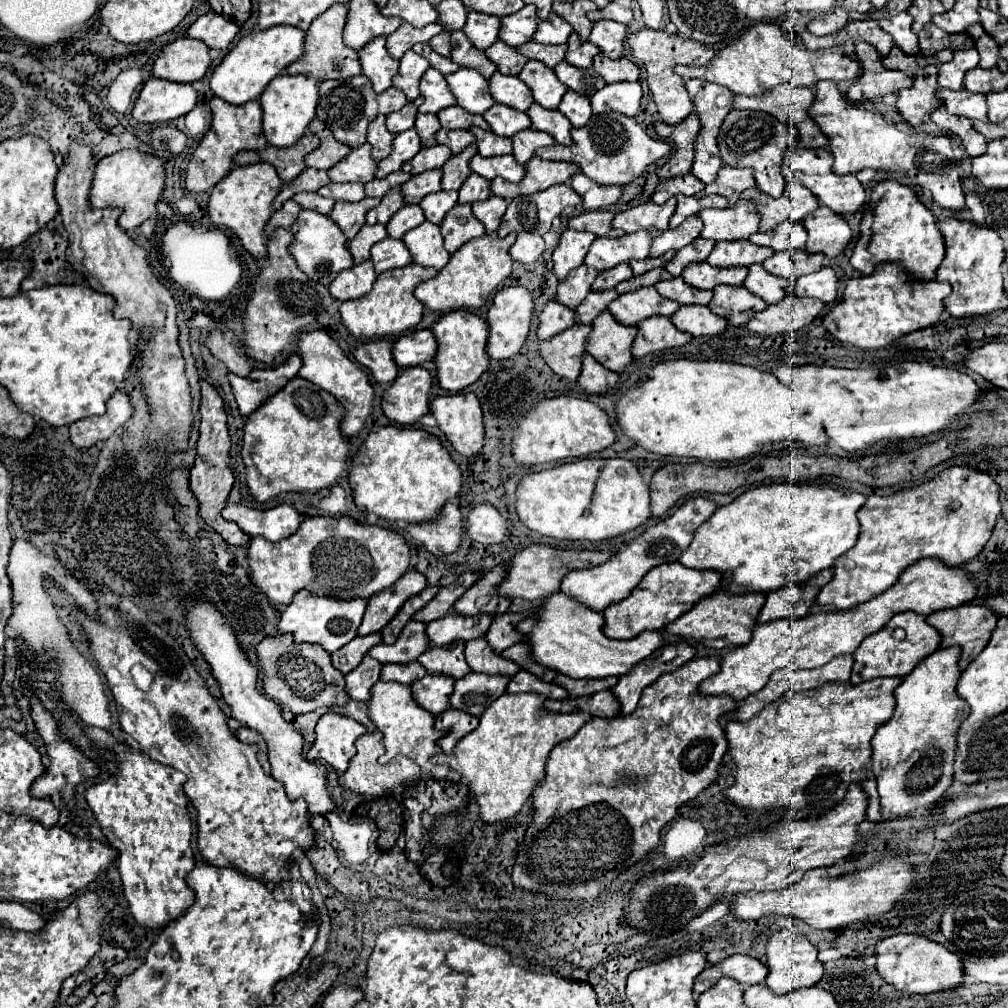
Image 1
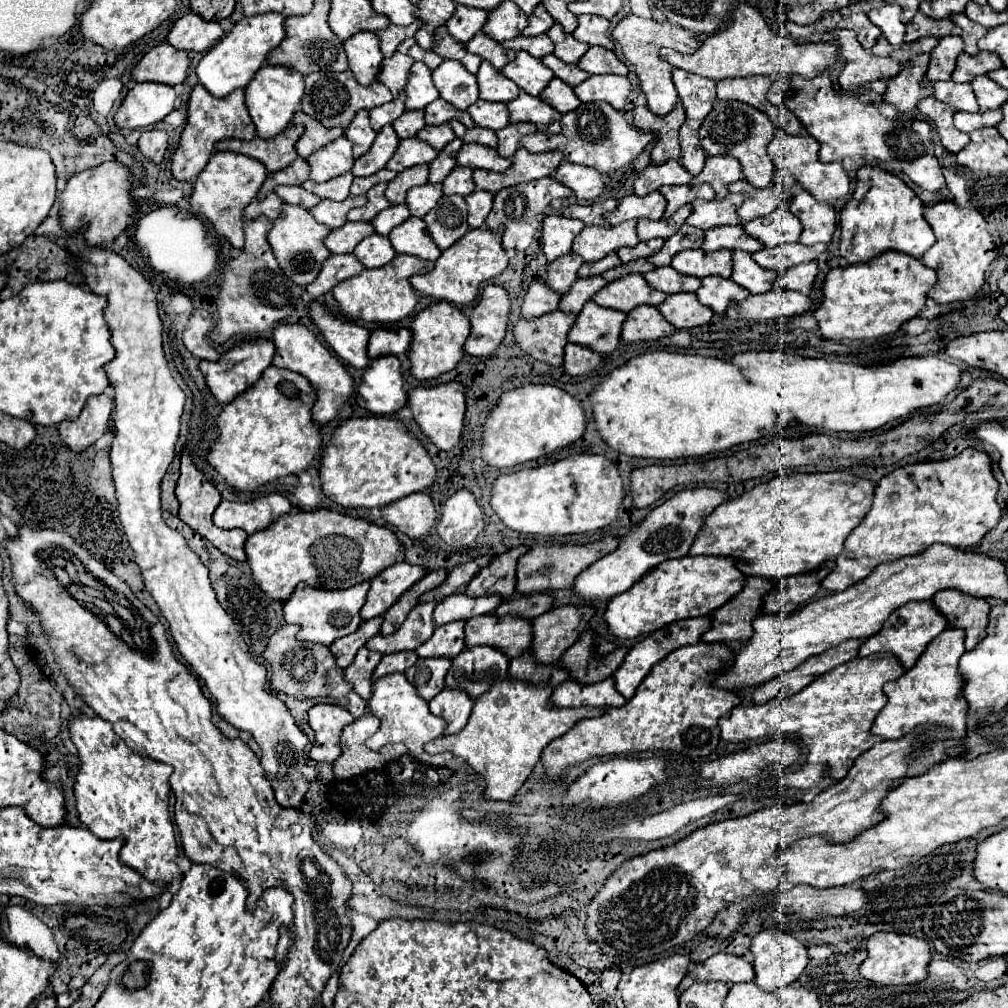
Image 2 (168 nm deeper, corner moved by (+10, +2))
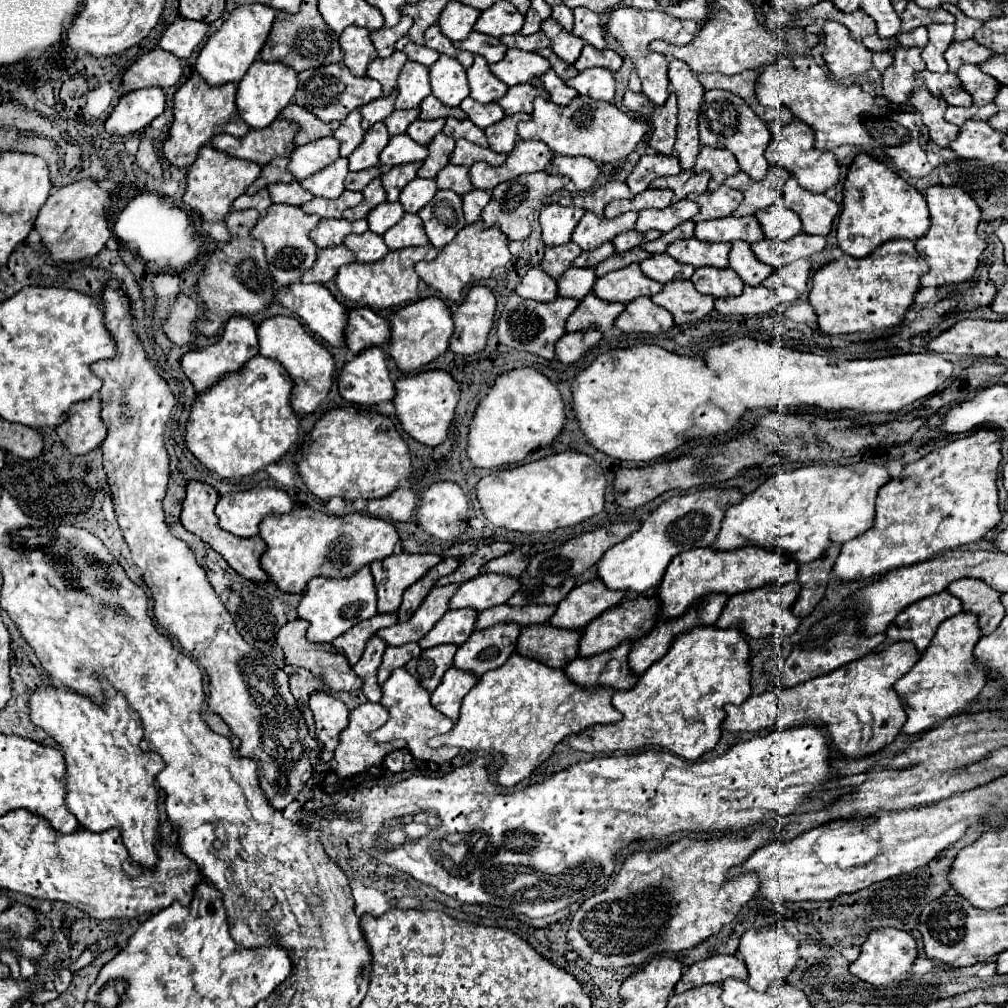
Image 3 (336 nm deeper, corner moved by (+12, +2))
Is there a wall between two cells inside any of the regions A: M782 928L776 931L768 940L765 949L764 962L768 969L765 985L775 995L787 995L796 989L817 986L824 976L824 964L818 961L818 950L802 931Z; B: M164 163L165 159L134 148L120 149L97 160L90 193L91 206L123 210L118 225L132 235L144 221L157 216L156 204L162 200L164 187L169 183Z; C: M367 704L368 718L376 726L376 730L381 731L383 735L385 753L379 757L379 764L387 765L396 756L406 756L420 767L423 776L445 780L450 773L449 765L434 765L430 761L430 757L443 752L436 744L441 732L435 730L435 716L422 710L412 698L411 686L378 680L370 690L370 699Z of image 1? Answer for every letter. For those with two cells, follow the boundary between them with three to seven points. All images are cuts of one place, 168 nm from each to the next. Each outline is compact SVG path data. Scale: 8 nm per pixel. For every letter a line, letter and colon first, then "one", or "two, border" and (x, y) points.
A: one
B: one
C: one

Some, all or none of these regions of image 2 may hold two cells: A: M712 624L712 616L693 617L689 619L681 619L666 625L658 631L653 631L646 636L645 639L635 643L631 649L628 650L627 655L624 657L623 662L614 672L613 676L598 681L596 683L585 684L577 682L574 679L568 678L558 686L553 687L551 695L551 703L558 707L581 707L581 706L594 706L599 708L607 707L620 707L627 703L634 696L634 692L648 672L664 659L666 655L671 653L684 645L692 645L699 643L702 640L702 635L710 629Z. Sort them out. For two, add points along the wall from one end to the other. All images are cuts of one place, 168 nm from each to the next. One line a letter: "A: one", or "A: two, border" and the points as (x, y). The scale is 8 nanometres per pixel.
A: two, border (613, 676), (615, 688), (627, 699)

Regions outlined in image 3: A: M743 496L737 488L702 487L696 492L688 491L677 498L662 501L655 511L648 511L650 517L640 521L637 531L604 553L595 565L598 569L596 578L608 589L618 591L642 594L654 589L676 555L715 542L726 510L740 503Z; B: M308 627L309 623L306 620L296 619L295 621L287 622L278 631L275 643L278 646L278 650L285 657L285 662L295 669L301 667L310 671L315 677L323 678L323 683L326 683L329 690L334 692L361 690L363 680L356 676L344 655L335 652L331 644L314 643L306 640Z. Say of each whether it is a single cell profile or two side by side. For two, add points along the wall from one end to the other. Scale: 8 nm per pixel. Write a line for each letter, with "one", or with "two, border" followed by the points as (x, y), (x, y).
A: one
B: one

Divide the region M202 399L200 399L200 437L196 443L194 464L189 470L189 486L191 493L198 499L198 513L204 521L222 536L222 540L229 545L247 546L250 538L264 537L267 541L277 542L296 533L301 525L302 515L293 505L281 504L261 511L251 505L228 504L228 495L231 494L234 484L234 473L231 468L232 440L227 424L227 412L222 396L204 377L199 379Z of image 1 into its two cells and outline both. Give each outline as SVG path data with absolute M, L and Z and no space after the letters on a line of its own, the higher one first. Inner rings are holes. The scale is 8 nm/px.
M204 377L199 379L202 399L200 399L200 437L196 443L196 456L194 464L189 470L189 486L191 493L198 499L198 513L204 521L222 536L222 540L229 545L247 546L250 538L243 533L234 522L226 521L221 515L224 506L227 505L228 495L231 494L234 484L234 473L231 468L232 440L227 424L227 412L222 396L211 383L206 382Z
M231 503L224 506L221 515L229 522L234 522L239 529L246 533L249 537L261 536L267 541L277 542L286 539L296 533L298 527L301 525L302 515L299 514L293 505L281 504L275 507L261 511L251 505Z

